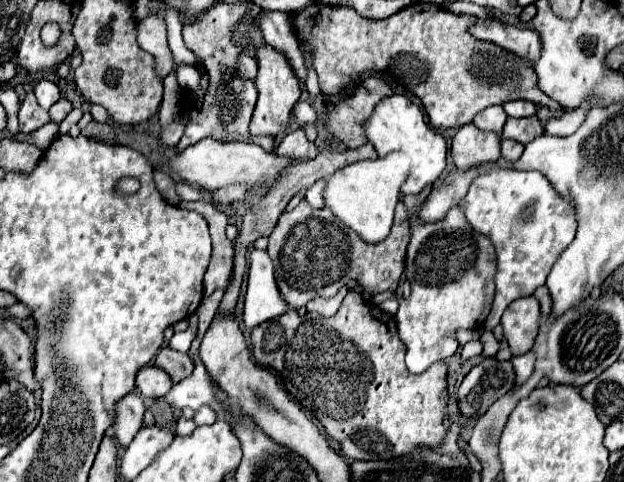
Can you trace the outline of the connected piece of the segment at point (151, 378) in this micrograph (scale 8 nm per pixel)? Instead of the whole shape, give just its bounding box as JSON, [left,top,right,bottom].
[137,366,173,398]

